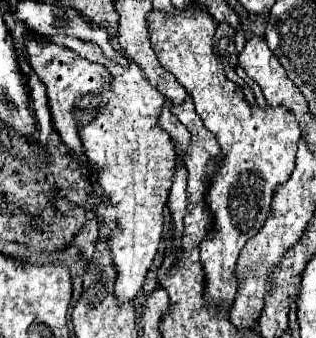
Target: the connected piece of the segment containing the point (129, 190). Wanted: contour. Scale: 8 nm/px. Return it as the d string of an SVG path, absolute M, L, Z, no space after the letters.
M55 35L55 37L51 37L51 41L73 49L75 53L79 53L81 57L85 57L89 61L103 63L109 69L109 73L113 75L113 89L111 91L101 93L97 97L85 97L79 101L79 107L97 109L95 119L81 129L81 139L83 139L87 161L91 163L91 169L97 175L97 183L103 189L103 197L109 201L109 203L97 203L95 211L97 211L97 221L101 225L99 237L103 239L103 243L109 245L109 251L113 257L115 299L119 303L135 301L137 293L145 285L147 271L149 271L153 257L157 253L157 247L161 243L163 221L165 221L165 215L163 215L165 213L165 199L169 193L169 179L173 177L173 143L169 143L169 135L165 135L165 131L161 131L155 125L157 111L161 111L163 99L161 99L159 91L153 91L153 87L149 87L149 83L145 83L145 75L141 75L141 69L135 63L129 61L129 67L121 67L115 61L103 57L103 53L97 45L85 43L85 41L73 39L73 37Z

